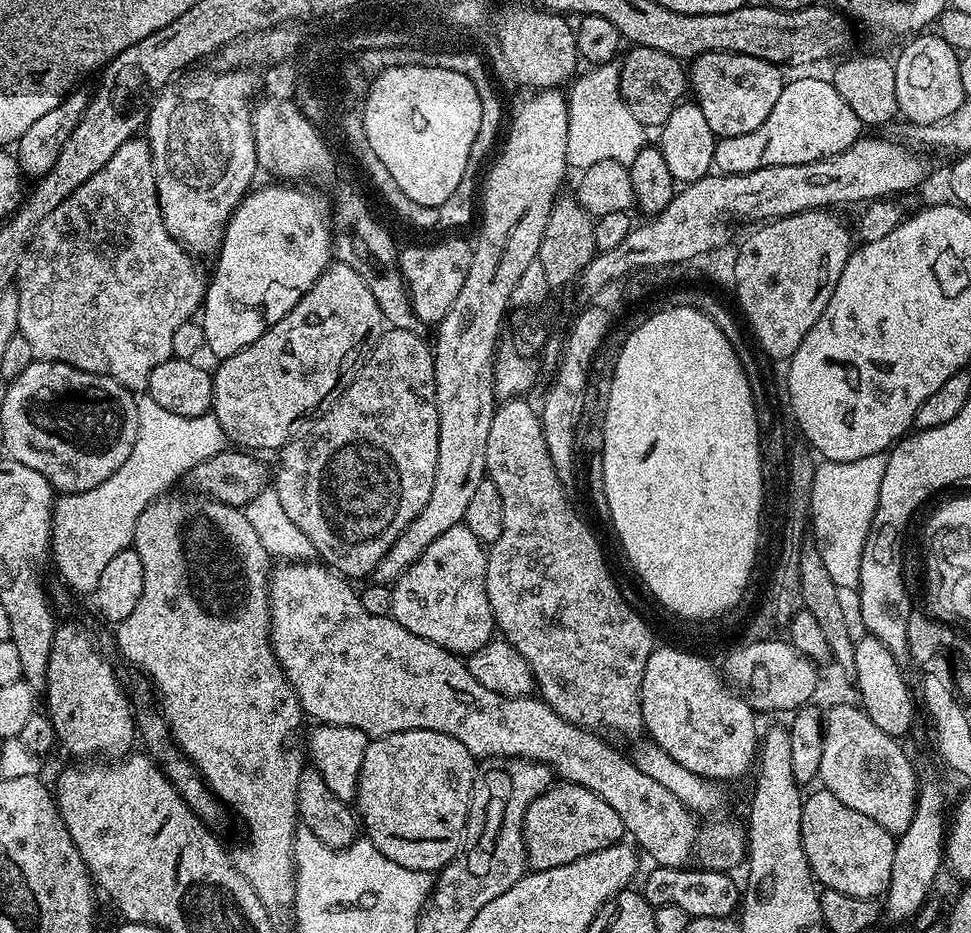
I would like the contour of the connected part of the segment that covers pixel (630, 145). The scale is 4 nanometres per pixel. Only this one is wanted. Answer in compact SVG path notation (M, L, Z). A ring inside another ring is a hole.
M597 64L588 73L577 75L568 97L568 133L566 134L566 158L569 169L583 170L594 162L613 160L625 166L638 158L638 150L649 143L649 129L634 114L620 93L620 64Z

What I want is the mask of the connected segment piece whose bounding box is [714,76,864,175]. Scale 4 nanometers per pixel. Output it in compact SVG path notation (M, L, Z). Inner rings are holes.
M804 76L794 81L787 81L778 96L778 101L770 110L766 118L757 130L748 134L723 136L717 139L715 146L715 169L723 175L753 173L754 170L762 170L768 166L806 165L810 162L825 160L840 154L848 149L858 139L861 139L864 125L861 123L854 110L842 99L829 79Z

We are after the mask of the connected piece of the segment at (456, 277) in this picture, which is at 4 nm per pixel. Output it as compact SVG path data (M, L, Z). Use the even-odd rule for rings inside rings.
M440 240L437 244L426 245L425 248L416 244L413 248L399 249L398 271L404 277L412 312L421 325L435 326L442 322L442 318L446 318L446 310L454 306L454 298L458 298L462 285L466 282L472 250L473 245L464 240Z

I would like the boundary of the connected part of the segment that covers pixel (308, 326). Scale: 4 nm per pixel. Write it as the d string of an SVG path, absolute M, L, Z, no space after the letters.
M339 262L329 263L309 292L281 316L284 317L277 324L276 321L269 323L262 338L238 350L238 354L219 361L212 372L212 412L229 441L244 450L283 448L294 435L292 427L337 391L336 383L340 380L344 359L382 324L371 283L353 265Z

